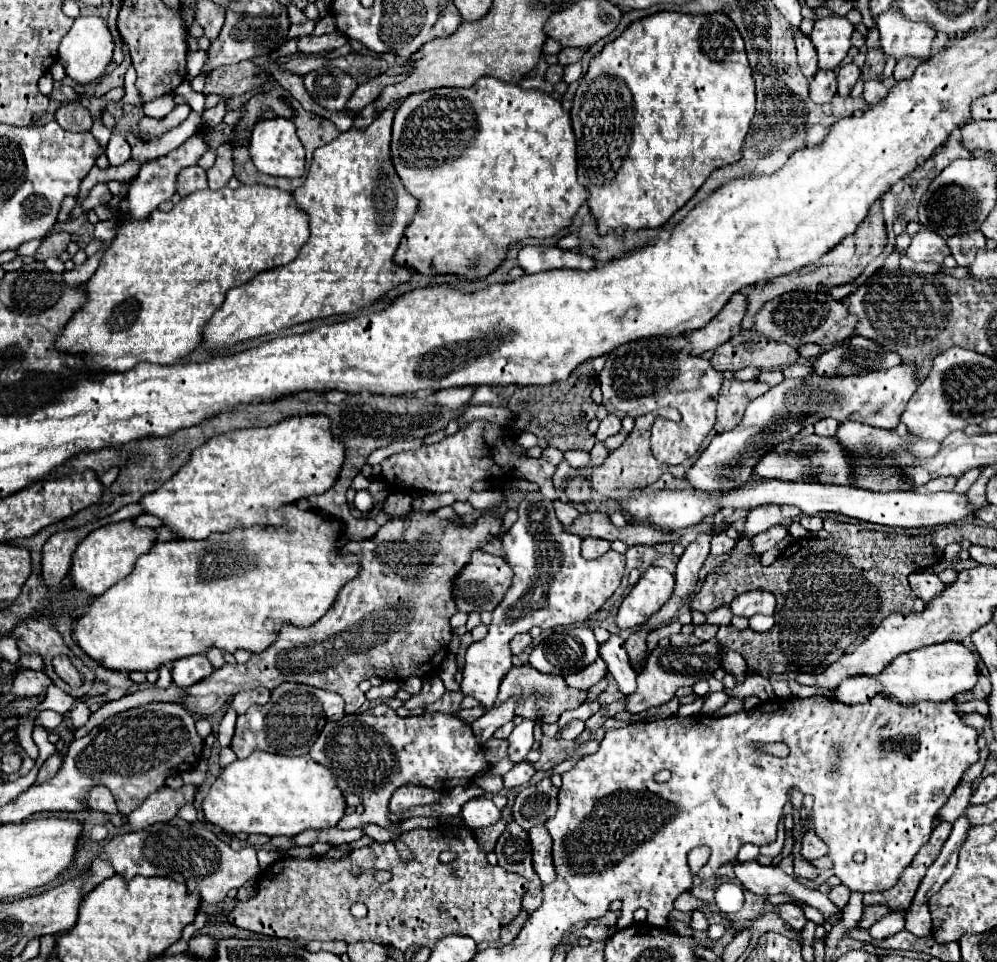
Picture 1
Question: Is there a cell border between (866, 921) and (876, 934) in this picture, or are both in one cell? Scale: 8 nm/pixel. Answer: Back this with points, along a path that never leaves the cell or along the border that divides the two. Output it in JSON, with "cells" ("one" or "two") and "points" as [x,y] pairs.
{"cells":"two","points":[[866,929],[871,928],[873,924],[876,924],[881,918],[887,916],[887,914],[898,913],[898,915],[904,917]]}

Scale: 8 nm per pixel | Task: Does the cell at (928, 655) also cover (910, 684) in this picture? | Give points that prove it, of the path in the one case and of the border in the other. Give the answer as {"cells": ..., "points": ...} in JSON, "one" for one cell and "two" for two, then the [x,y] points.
{"cells":"one","points":[[918,670]]}

